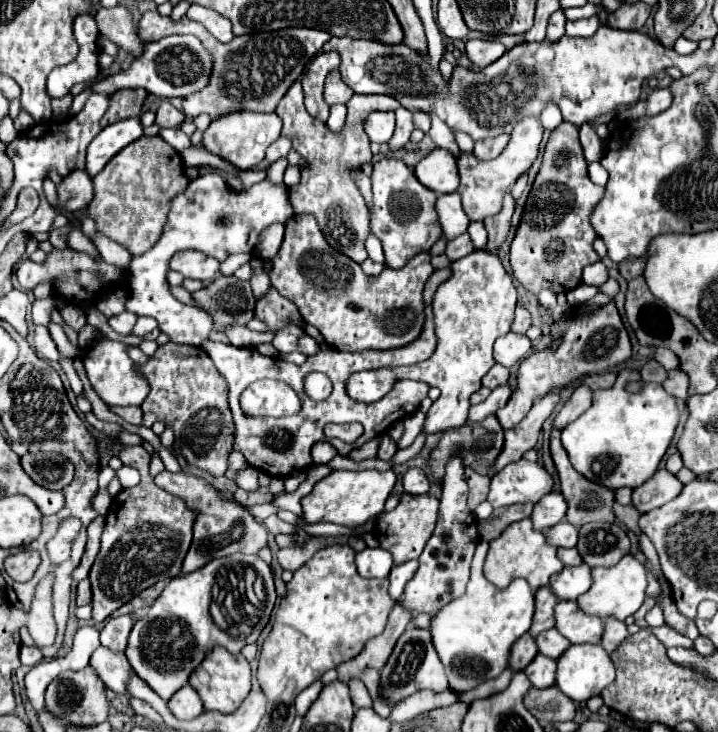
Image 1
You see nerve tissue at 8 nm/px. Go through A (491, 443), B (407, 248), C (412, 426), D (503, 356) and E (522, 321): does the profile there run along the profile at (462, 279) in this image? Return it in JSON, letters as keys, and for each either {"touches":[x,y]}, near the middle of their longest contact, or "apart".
{"A":{"touches":[453,428]},"B":"apart","C":{"touches":[422,424]},"D":{"touches":[493,346]},"E":{"touches":[513,316]}}

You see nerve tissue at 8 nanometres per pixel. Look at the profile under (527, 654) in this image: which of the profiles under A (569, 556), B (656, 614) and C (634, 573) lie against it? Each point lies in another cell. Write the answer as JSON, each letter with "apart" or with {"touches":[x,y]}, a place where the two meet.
{"A":"apart","B":"apart","C":"apart"}

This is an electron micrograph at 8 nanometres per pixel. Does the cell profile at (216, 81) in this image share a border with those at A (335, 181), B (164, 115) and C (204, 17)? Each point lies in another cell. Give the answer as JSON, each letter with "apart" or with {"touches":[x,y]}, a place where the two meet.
{"A":{"touches":[285,92]},"B":{"touches":[186,114]},"C":{"touches":[208,30]}}

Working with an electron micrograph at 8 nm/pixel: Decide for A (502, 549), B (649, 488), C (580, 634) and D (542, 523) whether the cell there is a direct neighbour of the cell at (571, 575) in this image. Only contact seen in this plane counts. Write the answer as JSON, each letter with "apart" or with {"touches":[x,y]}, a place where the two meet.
{"A":{"touches":[554,574]},"B":"apart","C":{"touches":[566,600]},"D":"apart"}

